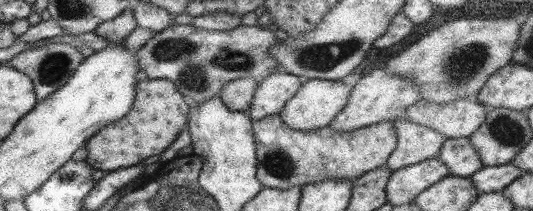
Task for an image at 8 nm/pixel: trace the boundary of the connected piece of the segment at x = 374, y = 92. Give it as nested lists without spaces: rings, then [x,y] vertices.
[[[378,67],[367,75],[361,75],[350,90],[346,105],[334,115],[328,127],[334,131],[346,132],[370,126],[378,122],[395,121],[404,118],[405,110],[420,100],[420,93],[410,76],[388,75],[384,67]]]

